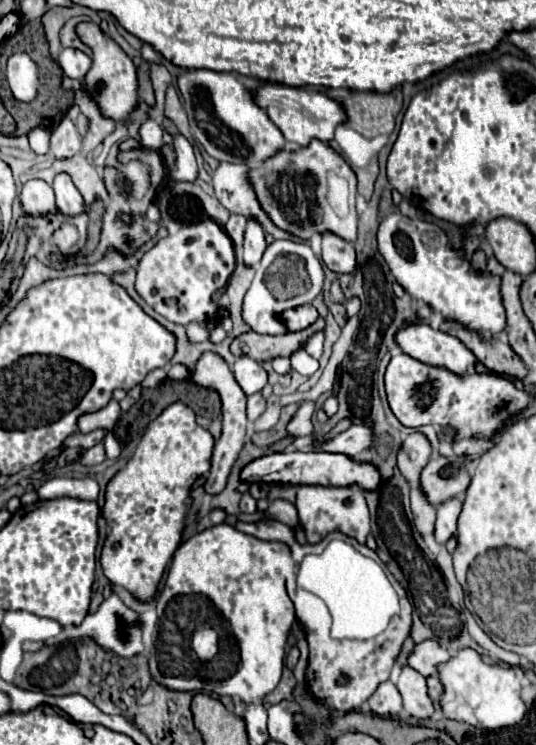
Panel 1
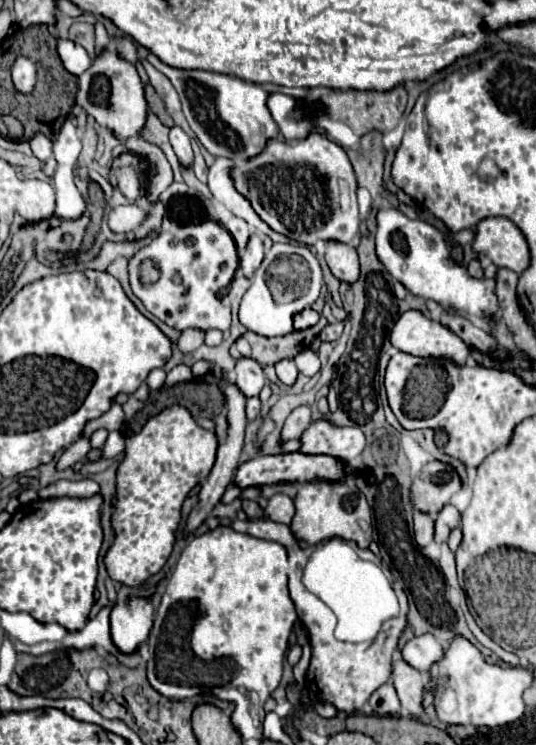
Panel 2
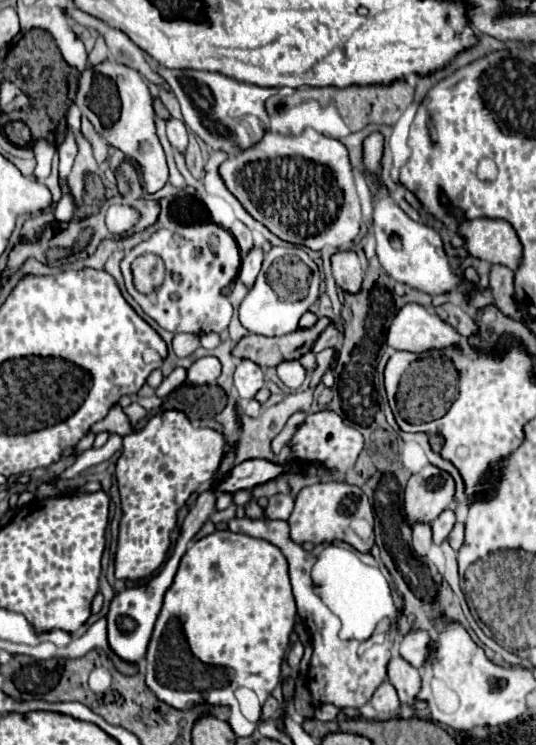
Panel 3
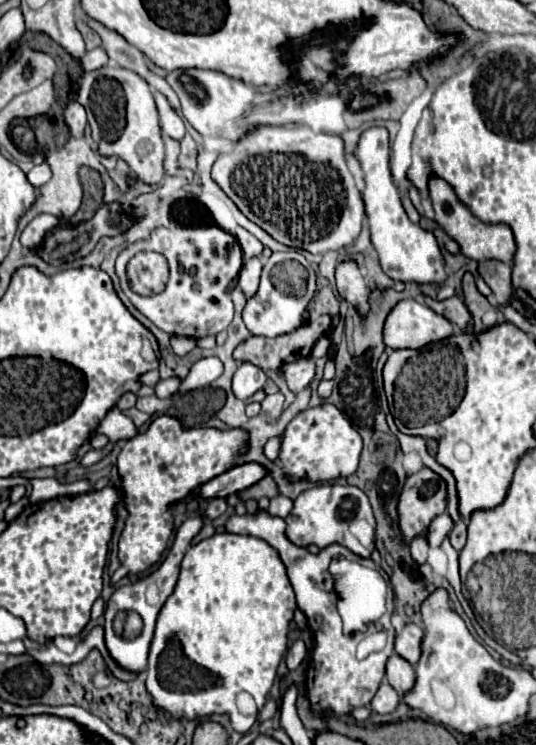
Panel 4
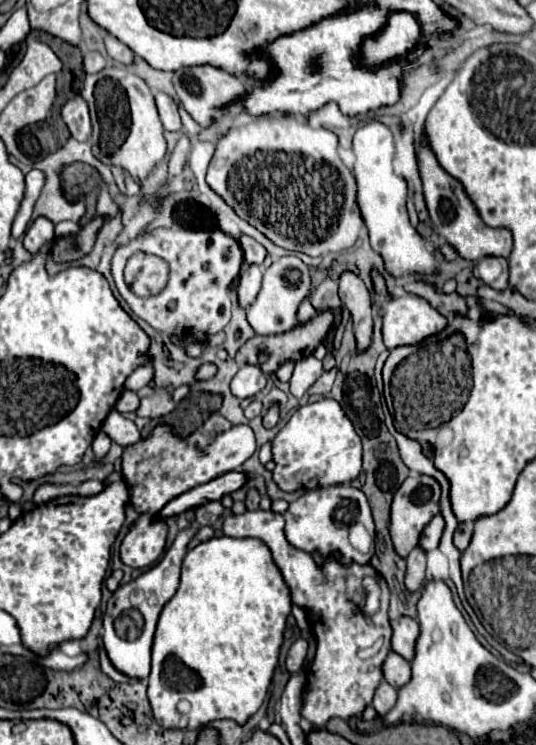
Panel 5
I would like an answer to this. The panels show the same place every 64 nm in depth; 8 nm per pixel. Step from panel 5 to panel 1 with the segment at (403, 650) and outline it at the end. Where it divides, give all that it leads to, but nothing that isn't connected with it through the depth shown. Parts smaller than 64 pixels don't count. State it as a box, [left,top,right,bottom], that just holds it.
[408,640,450,676]

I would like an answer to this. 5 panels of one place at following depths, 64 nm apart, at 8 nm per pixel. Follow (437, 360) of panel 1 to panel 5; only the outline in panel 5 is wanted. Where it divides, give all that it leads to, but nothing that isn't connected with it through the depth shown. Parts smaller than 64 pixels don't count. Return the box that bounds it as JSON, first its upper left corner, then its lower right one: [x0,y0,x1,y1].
[370,268,448,350]

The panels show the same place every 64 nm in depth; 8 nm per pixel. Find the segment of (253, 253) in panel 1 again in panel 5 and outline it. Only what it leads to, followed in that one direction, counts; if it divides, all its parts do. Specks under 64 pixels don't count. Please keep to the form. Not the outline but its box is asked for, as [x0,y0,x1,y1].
[238,266,262,310]

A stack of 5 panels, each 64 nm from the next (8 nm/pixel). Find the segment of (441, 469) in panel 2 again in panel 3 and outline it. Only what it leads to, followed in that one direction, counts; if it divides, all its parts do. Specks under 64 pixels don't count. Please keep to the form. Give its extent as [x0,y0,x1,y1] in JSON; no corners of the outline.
[404,464,454,526]

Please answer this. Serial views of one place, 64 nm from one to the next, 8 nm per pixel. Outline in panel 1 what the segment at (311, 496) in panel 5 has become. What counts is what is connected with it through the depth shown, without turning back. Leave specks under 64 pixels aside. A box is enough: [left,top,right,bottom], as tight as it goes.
[296,484,370,544]

